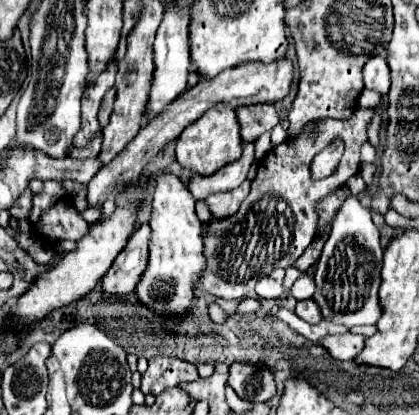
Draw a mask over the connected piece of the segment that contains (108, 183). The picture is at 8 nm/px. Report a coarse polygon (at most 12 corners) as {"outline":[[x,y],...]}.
{"outline":[[289,59],[227,69],[153,117],[89,183],[89,205],[143,167],[213,105],[275,103]]}

